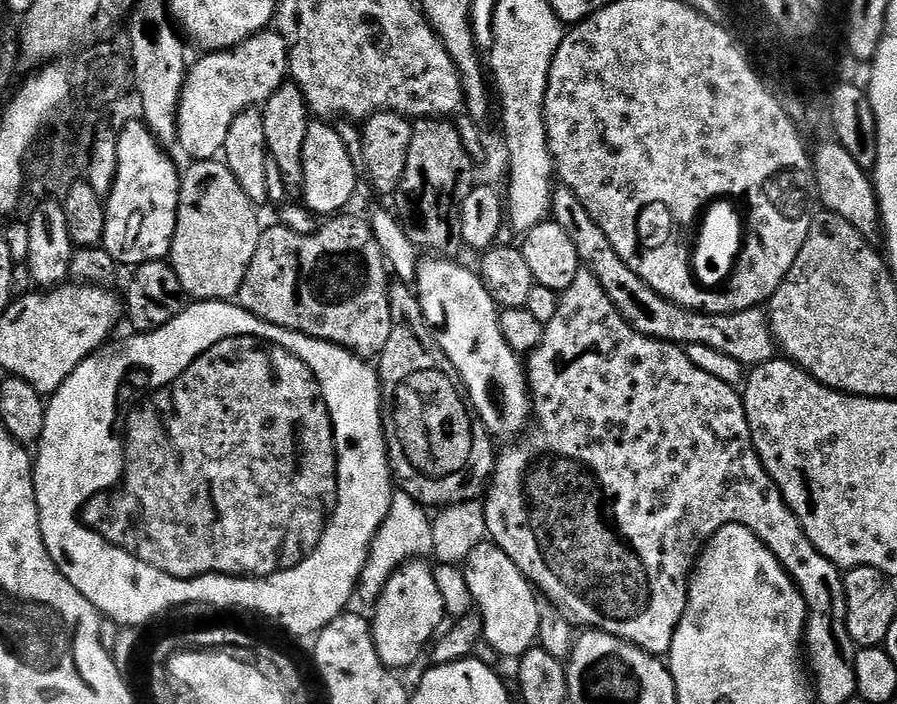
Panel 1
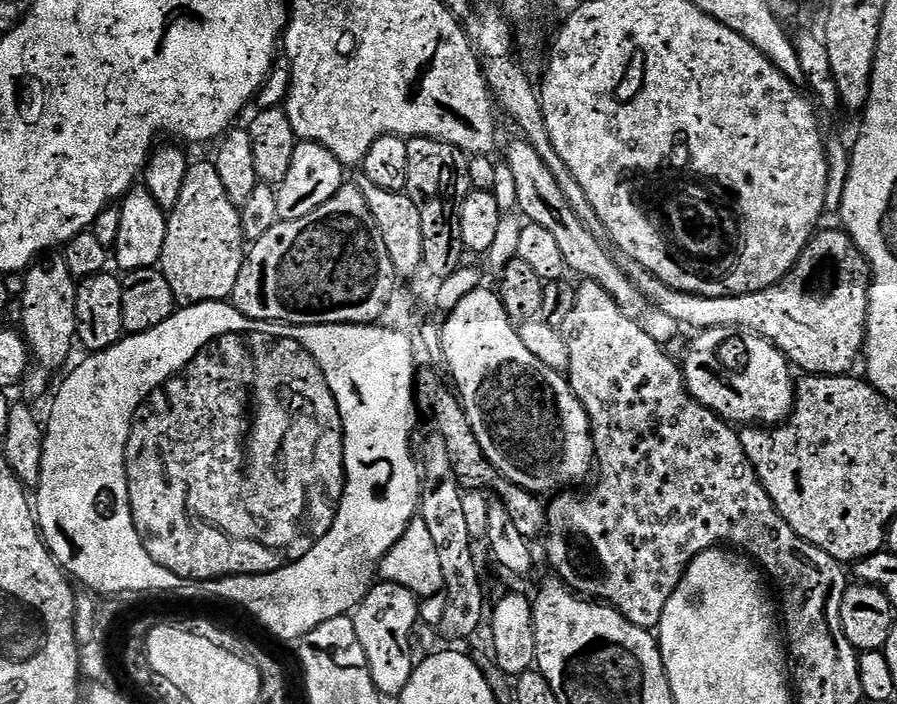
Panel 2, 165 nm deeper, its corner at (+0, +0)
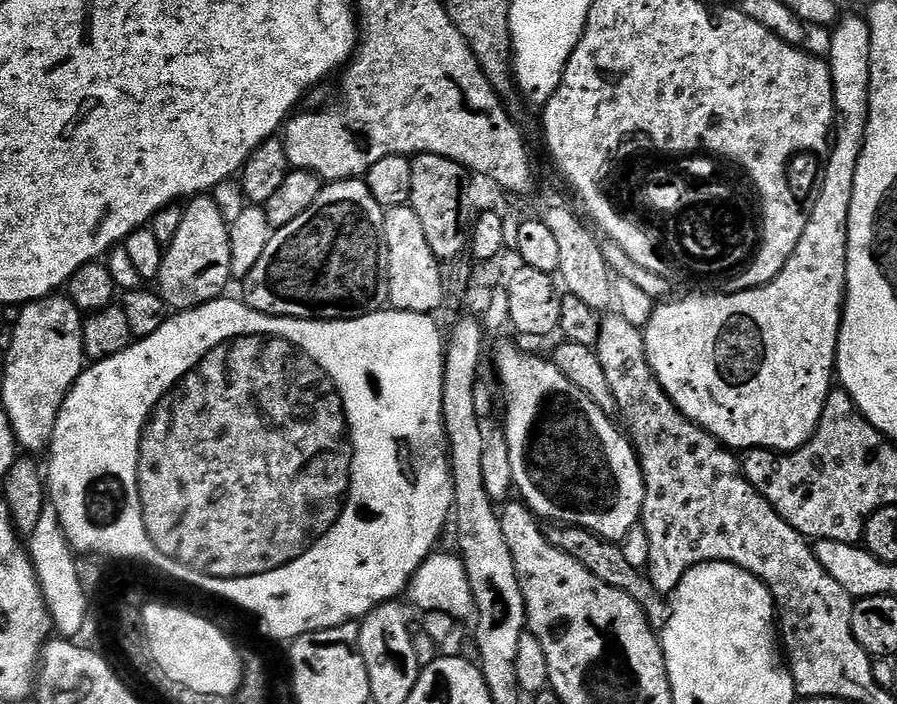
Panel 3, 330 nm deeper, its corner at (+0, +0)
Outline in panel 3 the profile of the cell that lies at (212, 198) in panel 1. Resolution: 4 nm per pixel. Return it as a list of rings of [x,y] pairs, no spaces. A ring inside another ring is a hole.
[[[211,195],[191,197],[183,205],[182,222],[178,234],[163,249],[158,277],[158,291],[172,310],[197,308],[211,300],[221,299],[233,279],[230,270],[230,224],[224,212],[212,201]]]

